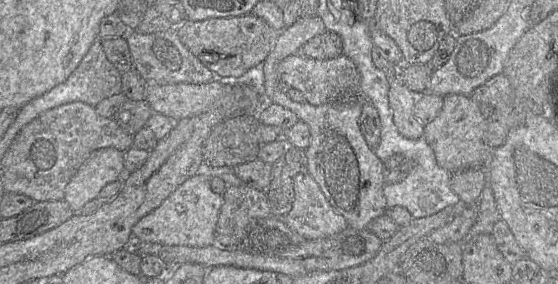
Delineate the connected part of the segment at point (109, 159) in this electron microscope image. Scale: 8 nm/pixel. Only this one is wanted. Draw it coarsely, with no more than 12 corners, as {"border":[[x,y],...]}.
{"border":[[102,148],[87,158],[64,191],[74,212],[105,185],[124,178],[123,156]]}

